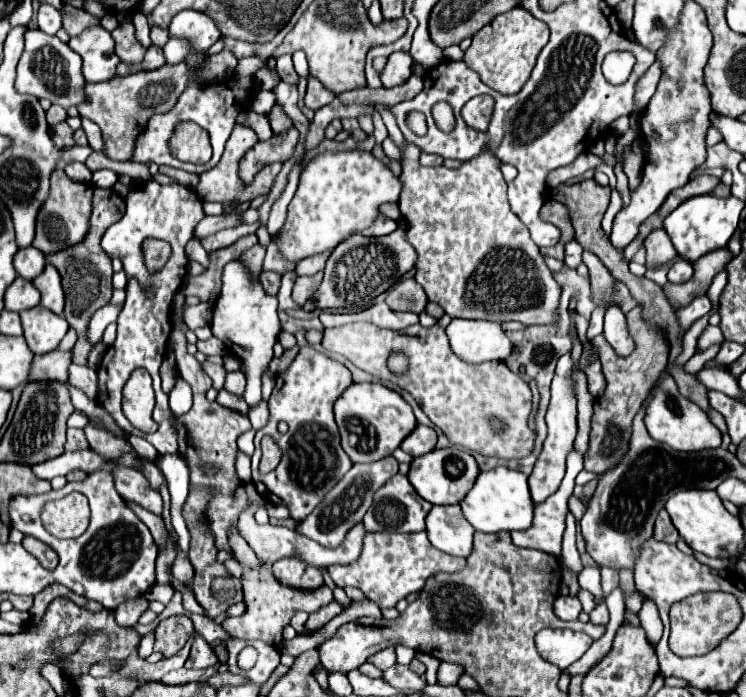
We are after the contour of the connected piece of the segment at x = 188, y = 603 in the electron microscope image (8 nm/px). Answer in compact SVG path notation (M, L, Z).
M172 579L172 587L180 589L183 593L183 606L187 612L205 615L204 610L196 601L193 592L187 590L184 583Z

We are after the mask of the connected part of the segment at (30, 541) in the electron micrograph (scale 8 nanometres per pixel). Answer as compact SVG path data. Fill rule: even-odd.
M24 535L24 539L22 539L22 545L24 545L24 549L26 551L30 551L46 569L52 569L52 567L56 567L56 563L58 563L58 555L56 555L56 551L52 549L52 547L48 547L46 543L42 543L42 541L38 541L36 537L30 537L30 535Z

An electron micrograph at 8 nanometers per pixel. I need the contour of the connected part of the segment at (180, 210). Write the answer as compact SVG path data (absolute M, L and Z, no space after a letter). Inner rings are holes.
M156 181L144 183L136 189L132 189L126 197L126 213L116 223L110 225L108 231L102 237L102 247L110 257L120 257L124 263L124 271L128 273L128 285L126 285L126 301L124 309L118 319L118 337L108 347L102 365L100 365L100 391L98 391L98 403L114 417L114 421L128 431L130 435L142 437L150 441L160 455L166 453L178 453L178 441L176 431L172 431L170 425L170 407L168 407L168 395L160 387L160 375L158 369L166 355L168 337L172 331L170 313L172 313L172 295L182 287L182 279L186 275L186 253L184 247L192 239L194 227L204 219L204 201L198 197L196 191L182 187L178 183L172 185L160 185ZM144 239L162 239L172 245L172 255L166 261L166 265L158 271L150 271L144 263L142 243ZM138 367L148 369L148 373L154 379L154 391L156 391L156 409L154 409L154 421L158 423L156 433L144 433L130 425L130 421L122 413L122 383L128 381L130 373Z

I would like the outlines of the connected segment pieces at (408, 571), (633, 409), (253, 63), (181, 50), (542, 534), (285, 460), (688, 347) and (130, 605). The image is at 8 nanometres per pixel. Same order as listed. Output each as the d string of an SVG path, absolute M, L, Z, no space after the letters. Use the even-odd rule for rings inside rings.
M426 531L422 533L366 533L364 549L354 565L332 565L328 567L338 587L358 587L368 599L380 605L380 609L396 607L406 595L420 591L428 577L436 573L456 573L466 567L464 557L454 557L438 551L428 541Z
M634 307L626 313L628 319L628 333L636 343L636 349L628 357L616 355L604 335L592 339L594 347L598 349L598 357L602 363L602 373L606 377L606 389L600 397L594 399L594 415L592 415L592 431L590 431L590 447L584 455L584 469L600 475L608 471L614 463L622 459L628 451L628 441L632 435L632 419L640 411L642 401L654 387L658 375L666 369L668 363L668 343L656 335L656 331L648 331L644 321L640 319L640 307Z
M252 55L252 57L244 57L238 61L238 67L234 69L236 75L240 77L250 77L256 73L256 69L260 69L264 65L264 61L258 57L258 55Z
M170 37L162 51L166 55L166 63L180 63L192 53L192 43L186 37Z
M572 449L568 455L568 467L566 475L562 479L560 489L548 497L544 503L536 505L534 511L534 523L526 531L512 531L512 541L516 547L528 547L528 549L540 549L552 555L560 555L562 545L562 533L566 529L564 519L568 515L568 497L574 489L574 479L582 469L582 455Z
M306 345L300 349L292 365L276 377L278 383L270 395L270 423L256 433L256 451L252 457L252 481L258 487L258 493L266 497L270 503L282 503L290 509L294 521L306 519L312 509L324 499L324 495L344 477L344 473L352 467L352 461L340 447L338 427L334 423L332 407L336 399L352 385L352 373L346 365L326 357L314 347ZM278 421L288 423L288 433L280 435L276 431ZM264 435L274 437L278 447L282 449L280 465L270 473L258 471L260 461L260 439Z
M713 304L712 309L702 318L697 320L685 333L683 338L683 350L680 357L676 359L677 365L684 365L695 353L697 349L697 340L703 330L708 325L708 320L712 314L718 311L718 305Z
M138 597L138 599L130 599L130 601L124 601L120 607L116 607L114 615L116 615L116 623L120 627L134 627L138 617L148 609L148 601L144 597Z

